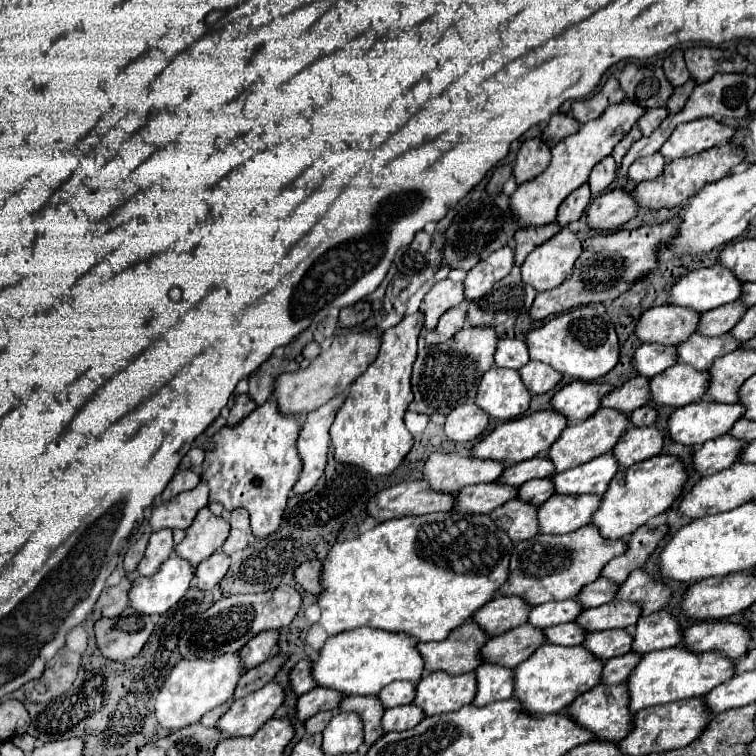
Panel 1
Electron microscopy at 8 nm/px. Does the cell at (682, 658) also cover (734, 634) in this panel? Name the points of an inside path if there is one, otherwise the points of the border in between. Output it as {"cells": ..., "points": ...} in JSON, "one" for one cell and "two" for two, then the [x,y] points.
{"cells":"two","points":[[681,644],[691,649],[694,653],[705,653],[706,651],[722,652],[732,661],[736,662]]}

